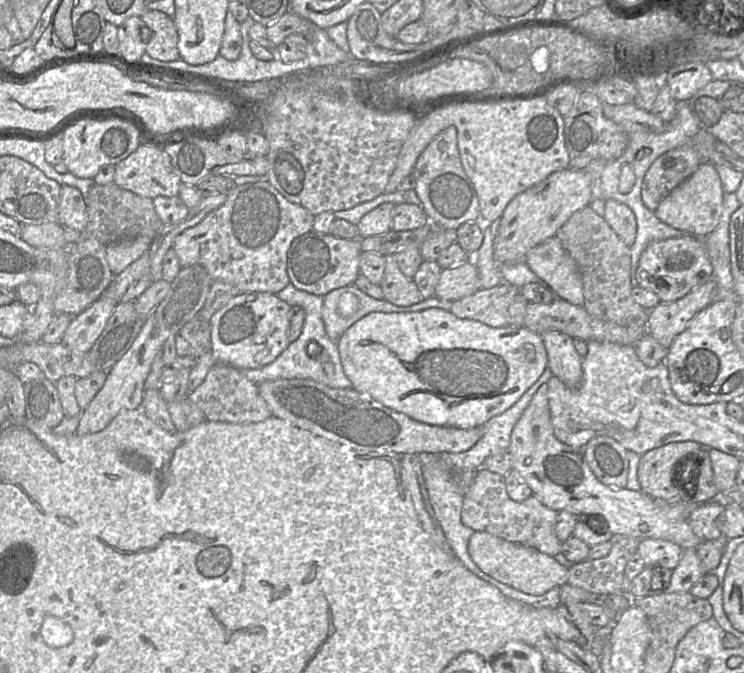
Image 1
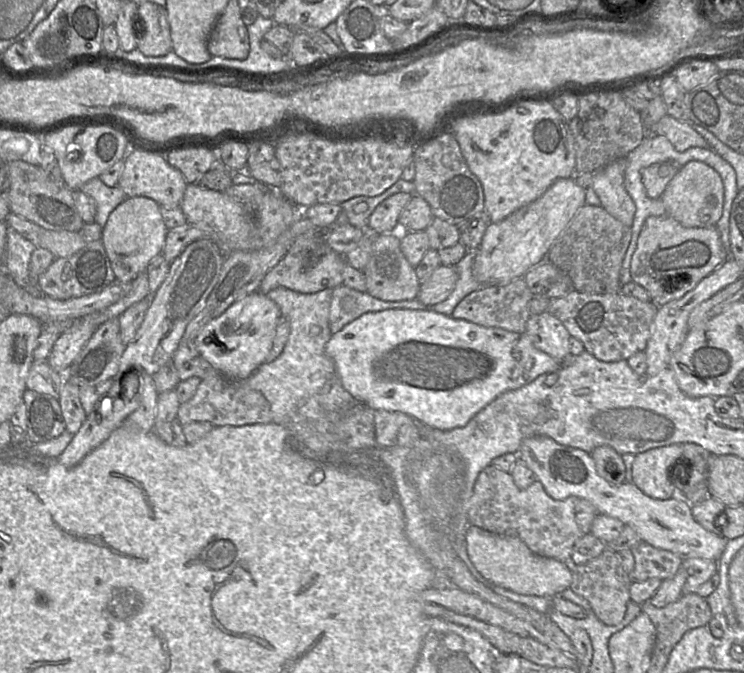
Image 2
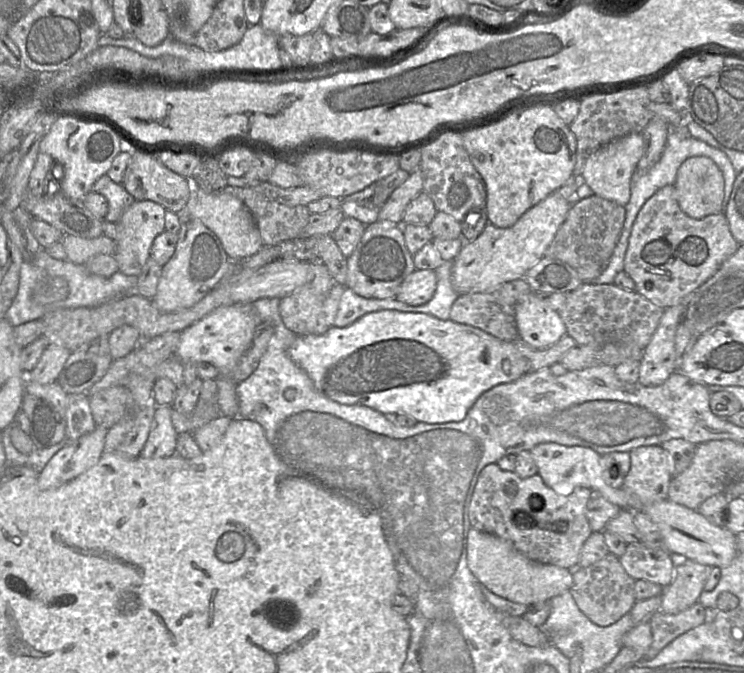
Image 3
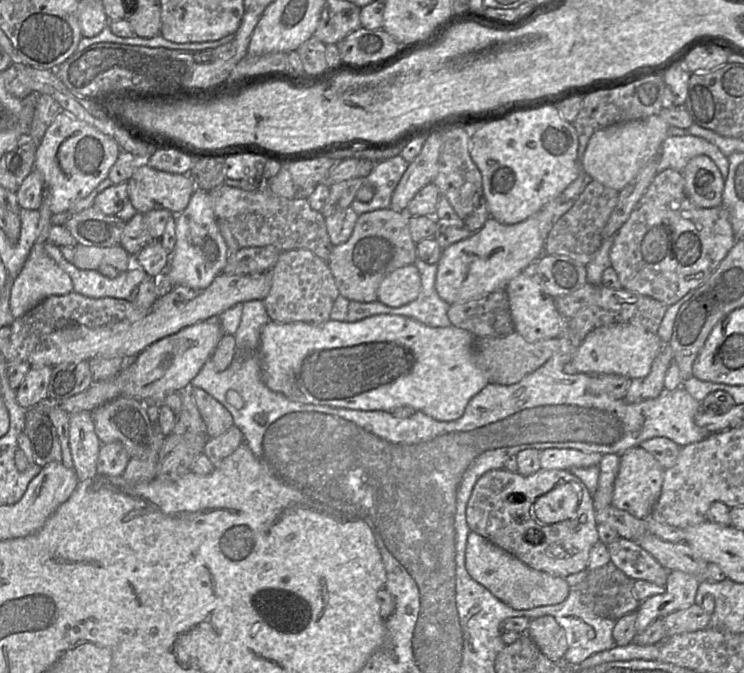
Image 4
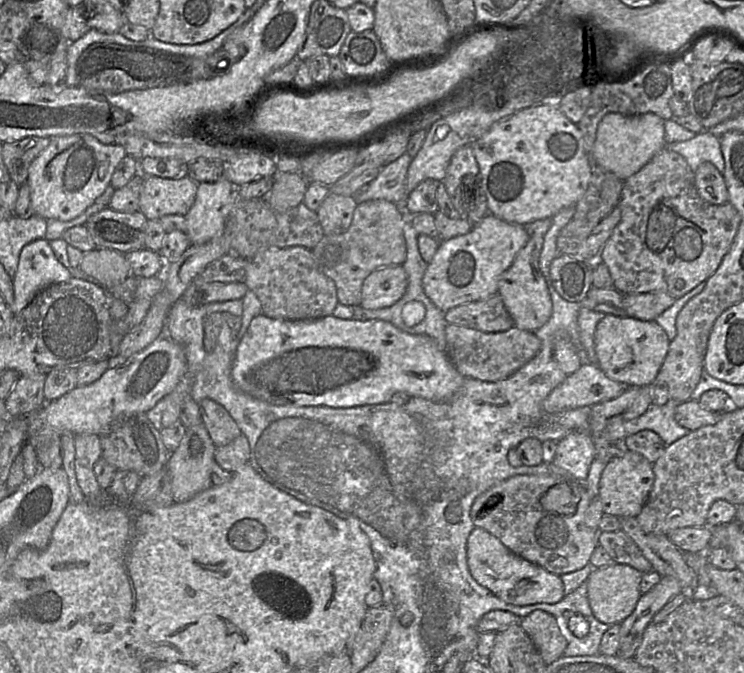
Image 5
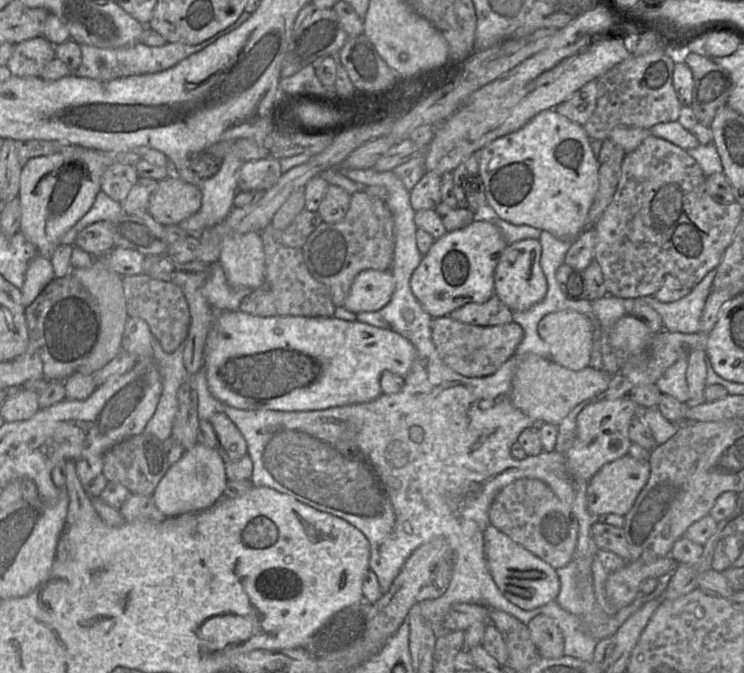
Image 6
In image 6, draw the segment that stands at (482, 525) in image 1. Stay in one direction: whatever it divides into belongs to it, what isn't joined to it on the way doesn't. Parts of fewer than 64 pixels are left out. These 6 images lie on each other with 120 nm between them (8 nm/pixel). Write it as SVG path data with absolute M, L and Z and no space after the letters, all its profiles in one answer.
M520 478L500 489L490 505L488 519L491 526L555 570L566 566L572 560L577 544L578 521L573 516L570 506L564 504L551 487L539 479Z

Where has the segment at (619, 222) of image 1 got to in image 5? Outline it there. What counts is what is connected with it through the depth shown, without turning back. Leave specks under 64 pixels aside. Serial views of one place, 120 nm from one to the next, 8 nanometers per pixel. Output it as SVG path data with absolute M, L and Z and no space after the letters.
M609 113L600 121L592 155L596 164L602 169L613 173L621 181L637 173L662 148L664 141L664 120L653 113L624 116Z

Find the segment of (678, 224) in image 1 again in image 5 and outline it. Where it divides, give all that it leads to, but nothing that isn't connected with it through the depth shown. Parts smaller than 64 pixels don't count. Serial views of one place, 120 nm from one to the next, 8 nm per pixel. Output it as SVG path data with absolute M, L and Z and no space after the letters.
M703 162L694 173L697 191L705 201L713 205L728 203L724 177L712 163Z

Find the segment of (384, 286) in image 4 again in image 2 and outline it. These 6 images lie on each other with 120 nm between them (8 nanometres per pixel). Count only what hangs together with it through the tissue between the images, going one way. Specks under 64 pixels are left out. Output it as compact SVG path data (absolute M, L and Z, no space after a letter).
M439 266L432 275L421 283L417 300L425 305L438 304L453 292L458 280L455 266Z

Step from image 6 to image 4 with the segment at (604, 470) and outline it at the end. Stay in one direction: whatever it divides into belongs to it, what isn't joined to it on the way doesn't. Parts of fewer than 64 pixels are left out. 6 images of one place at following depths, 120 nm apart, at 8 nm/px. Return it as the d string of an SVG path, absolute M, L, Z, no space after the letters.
M640 446L629 448L618 455L620 464L614 481L611 504L643 519L651 514L660 496L665 469L651 453Z

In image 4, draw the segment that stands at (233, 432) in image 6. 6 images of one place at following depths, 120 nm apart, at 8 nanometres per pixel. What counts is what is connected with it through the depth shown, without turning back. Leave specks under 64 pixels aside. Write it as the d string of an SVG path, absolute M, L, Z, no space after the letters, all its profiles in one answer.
M191 385L190 391L206 425L209 438L223 434L234 425L231 413L212 395Z

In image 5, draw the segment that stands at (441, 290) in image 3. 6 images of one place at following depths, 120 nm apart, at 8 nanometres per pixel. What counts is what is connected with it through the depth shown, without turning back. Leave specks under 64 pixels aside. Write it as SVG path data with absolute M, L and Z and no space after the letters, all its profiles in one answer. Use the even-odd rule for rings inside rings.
M394 203L396 204L399 212L403 218L403 234L406 241L407 256L402 267L407 273L408 285L403 297L397 301L394 305L387 307L386 311L383 312L365 312L363 313L361 320L382 320L391 323L400 330L413 335L427 335L434 338L438 345L446 350L446 339L445 329L448 325L445 320L445 313L438 309L432 301L426 296L422 287L422 279L427 269L428 263L426 263L420 255L418 249L417 232L412 225L412 216L405 203ZM367 315L371 315L367 318Z

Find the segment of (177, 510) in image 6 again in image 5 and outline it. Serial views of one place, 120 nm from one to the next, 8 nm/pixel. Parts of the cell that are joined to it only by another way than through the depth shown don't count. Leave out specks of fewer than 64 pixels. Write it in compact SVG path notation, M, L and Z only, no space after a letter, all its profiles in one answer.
M203 421L198 425L186 429L186 434L179 446L169 455L166 463L166 469L171 478L174 503L185 502L213 485L211 470L213 463L216 462L214 458L215 449L216 446Z

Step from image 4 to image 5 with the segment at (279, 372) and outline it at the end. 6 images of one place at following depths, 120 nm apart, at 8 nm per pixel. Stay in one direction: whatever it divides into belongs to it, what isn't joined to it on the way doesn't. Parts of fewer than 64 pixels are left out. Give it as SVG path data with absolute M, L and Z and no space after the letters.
M261 313L254 317L240 339L232 364L231 376L234 384L244 393L259 400L277 406L327 406L333 408L346 408L372 404L383 404L391 401L396 392L406 392L411 397L421 397L433 402L449 401L461 388L464 376L461 375L449 359L446 350L443 350L437 341L427 335L413 335L400 330L389 322L382 320L358 321L344 320L329 315L318 319L285 320L276 319Z

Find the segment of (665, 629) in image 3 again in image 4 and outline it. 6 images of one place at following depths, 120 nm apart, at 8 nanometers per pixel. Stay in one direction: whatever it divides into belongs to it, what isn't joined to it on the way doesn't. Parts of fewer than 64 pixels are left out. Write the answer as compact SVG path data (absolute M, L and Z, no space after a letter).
M694 603L688 608L673 612L664 617L666 625L666 638L676 634L694 632L708 627L711 614L702 606Z

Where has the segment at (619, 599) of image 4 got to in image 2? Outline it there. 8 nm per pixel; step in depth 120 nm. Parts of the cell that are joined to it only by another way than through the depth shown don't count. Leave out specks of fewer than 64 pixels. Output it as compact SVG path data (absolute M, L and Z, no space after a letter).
M605 549L599 556L584 564L577 565L572 558L567 558L564 563L572 574L569 588L590 603L593 612L601 622L609 626L619 624L631 600L630 586L633 580L625 572L618 552Z

